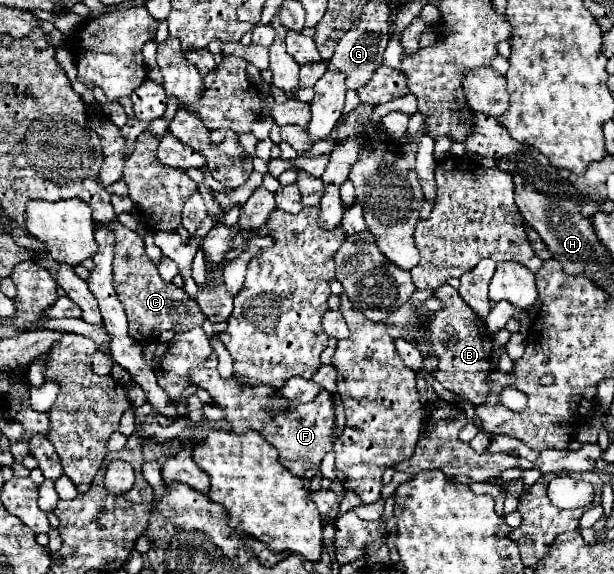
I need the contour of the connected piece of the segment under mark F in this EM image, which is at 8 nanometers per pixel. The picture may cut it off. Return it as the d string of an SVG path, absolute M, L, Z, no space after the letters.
M196 368L192 370L192 374L188 374L188 378L192 378L194 386L210 392L212 400L226 412L226 420L230 422L232 432L246 434L248 430L256 430L258 434L262 434L262 438L268 440L278 450L280 464L286 466L292 474L304 478L306 470L316 472L324 454L332 450L334 440L330 438L330 434L334 428L334 414L332 414L332 396L328 390L322 388L320 396L316 396L312 402L308 404L292 402L290 412L272 416L268 410L262 410L266 408L266 402L272 400L272 396L276 396L274 388L270 386L256 386L256 388L238 386L234 378L222 380L218 370L208 370L208 368Z

